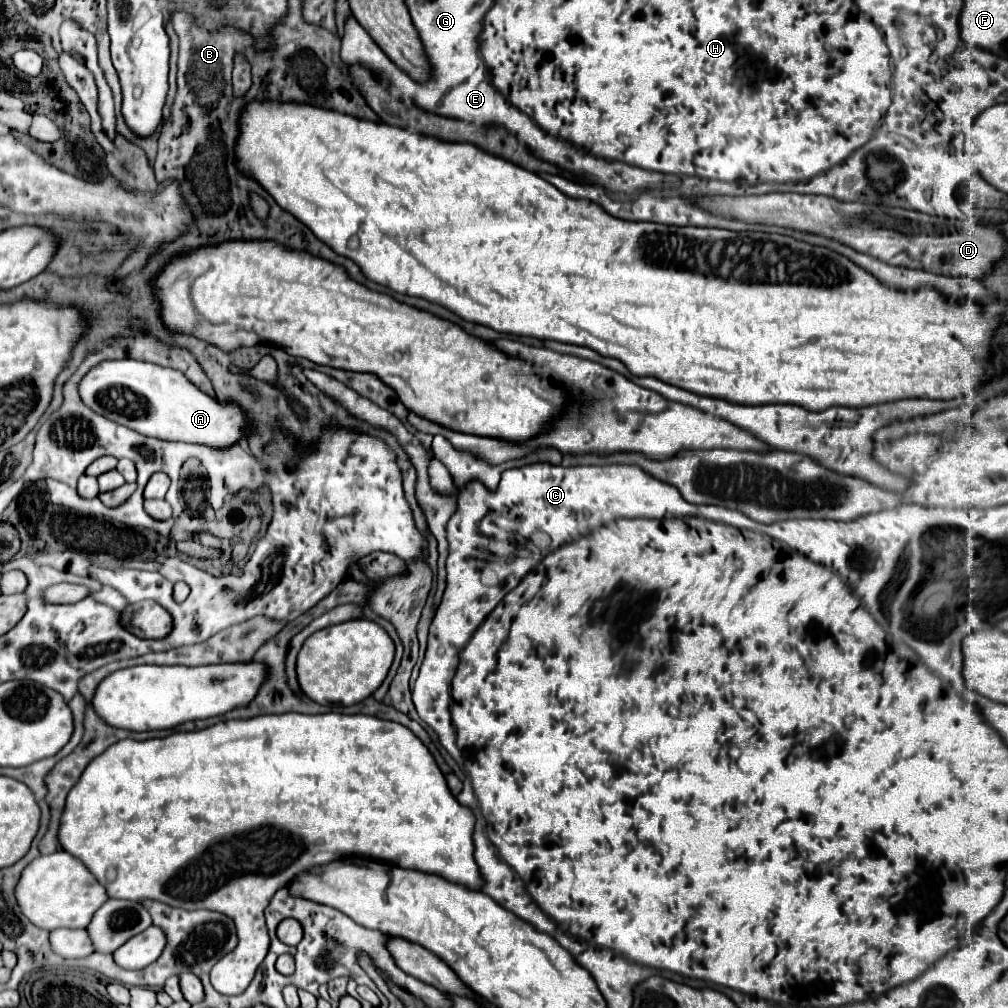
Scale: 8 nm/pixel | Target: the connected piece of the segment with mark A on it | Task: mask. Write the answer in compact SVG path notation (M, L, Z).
M133 358L103 360L93 366L79 382L79 396L93 412L135 432L161 440L197 442L225 448L237 442L245 434L247 426L243 412L235 404L213 400L173 368Z

